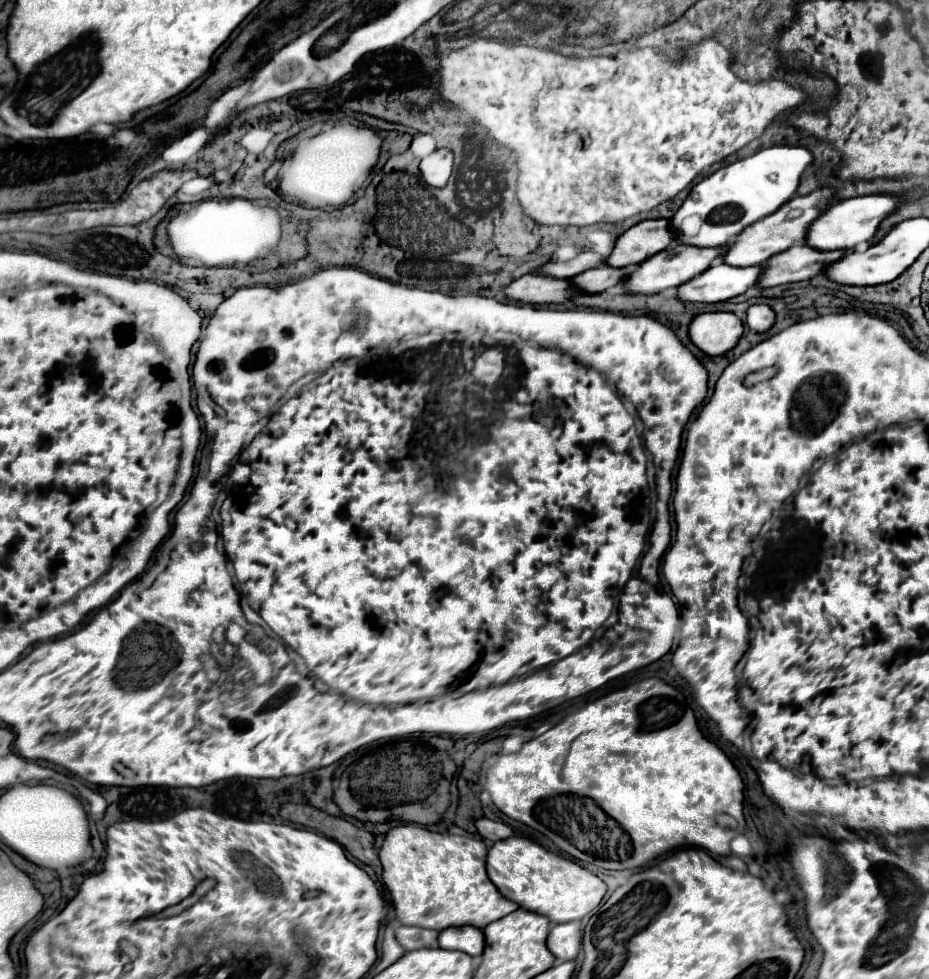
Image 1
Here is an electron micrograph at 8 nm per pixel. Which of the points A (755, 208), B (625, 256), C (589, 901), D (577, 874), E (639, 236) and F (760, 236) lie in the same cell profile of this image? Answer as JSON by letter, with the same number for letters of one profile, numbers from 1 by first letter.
{"A":1,"B":2,"C":3,"D":3,"E":2,"F":4}

